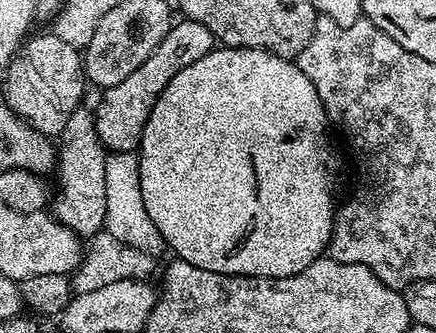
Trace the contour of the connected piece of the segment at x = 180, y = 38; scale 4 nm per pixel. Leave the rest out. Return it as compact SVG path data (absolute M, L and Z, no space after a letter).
M189 20L175 21L170 27L168 36L160 40L156 52L136 68L136 72L124 76L120 84L105 87L101 91L102 99L94 110L94 123L96 132L100 136L102 145L107 151L116 154L128 154L138 149L142 140L144 124L164 88L168 88L168 80L180 72L180 68L188 68L188 64L196 64L200 56L208 56L210 50L215 49L216 39L204 28L204 24L196 24Z

